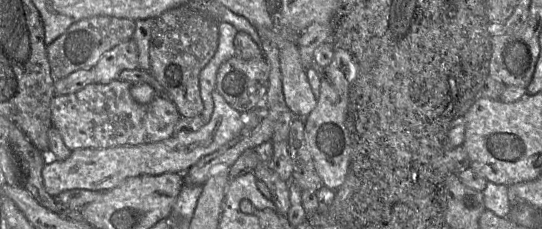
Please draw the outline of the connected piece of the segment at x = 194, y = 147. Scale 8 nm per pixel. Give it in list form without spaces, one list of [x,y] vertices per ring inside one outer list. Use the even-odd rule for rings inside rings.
[[[218,91],[212,93],[214,110],[209,123],[196,132],[170,137],[160,142],[103,149],[77,149],[64,161],[47,158],[42,169],[45,191],[52,197],[72,189],[106,192],[124,180],[141,175],[164,173],[184,174],[201,158],[209,155],[236,138],[244,127],[244,115],[233,109]]]

